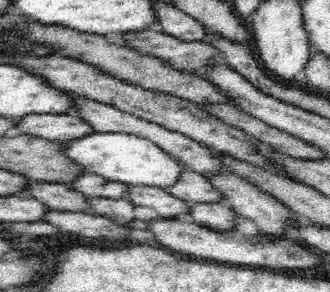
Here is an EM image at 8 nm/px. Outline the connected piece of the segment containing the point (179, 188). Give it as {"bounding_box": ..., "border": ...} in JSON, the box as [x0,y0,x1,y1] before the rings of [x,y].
{"bounding_box":[166,170,222,203],"border":[[[184,170],[176,184],[166,188],[167,192],[182,201],[195,203],[222,203],[221,193],[204,174]]]}

